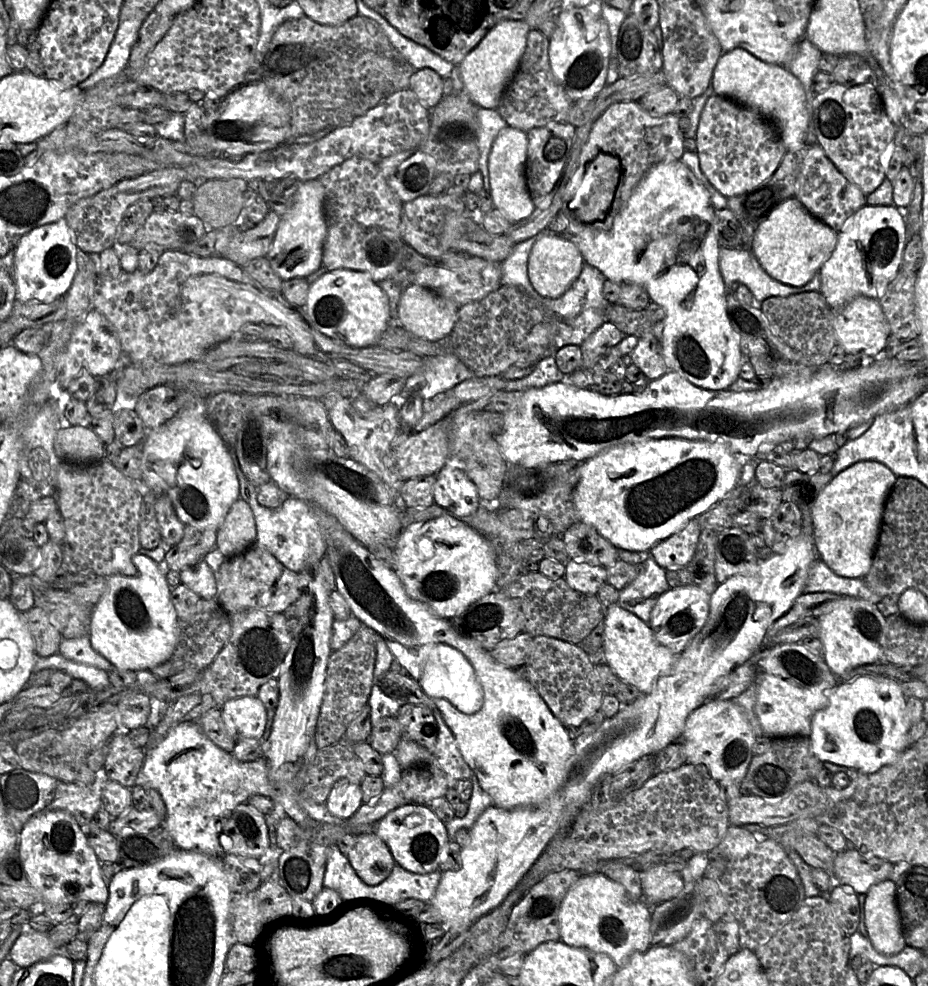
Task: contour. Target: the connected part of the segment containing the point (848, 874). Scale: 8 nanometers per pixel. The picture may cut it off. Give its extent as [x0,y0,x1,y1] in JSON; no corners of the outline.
[832,846,893,894]

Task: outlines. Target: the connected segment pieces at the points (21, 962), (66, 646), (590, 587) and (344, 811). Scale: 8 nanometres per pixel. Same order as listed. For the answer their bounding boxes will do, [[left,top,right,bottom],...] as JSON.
[[9,927,63,968],[58,634,111,672],[564,559,608,595],[326,778,362,820]]

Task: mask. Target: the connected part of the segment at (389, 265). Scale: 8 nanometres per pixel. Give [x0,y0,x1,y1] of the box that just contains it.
[319,157,403,282]

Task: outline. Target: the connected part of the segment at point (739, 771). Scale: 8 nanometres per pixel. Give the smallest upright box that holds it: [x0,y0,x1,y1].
[680,698,756,786]

